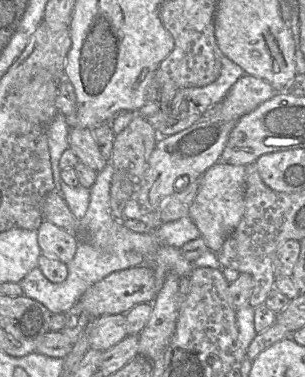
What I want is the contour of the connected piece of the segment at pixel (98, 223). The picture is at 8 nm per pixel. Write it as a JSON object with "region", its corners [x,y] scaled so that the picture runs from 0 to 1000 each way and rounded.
{"region":[[[357,427],[331,454],[318,456],[315,477],[295,499],[295,536],[285,562],[279,573],[256,586],[252,613],[246,610],[239,618],[256,631],[256,650],[239,687],[216,700],[223,711],[223,732],[216,743],[200,751],[174,751],[141,729],[125,708],[118,708],[59,748],[72,764],[79,785],[131,801],[170,833],[220,828],[305,753],[331,745],[364,724],[403,714],[469,703],[515,703],[544,708],[554,719],[567,719],[587,735],[620,735],[636,706],[728,714],[728,703],[715,690],[715,676],[692,663],[679,663],[666,671],[639,692],[636,703],[613,692],[597,676],[593,658],[613,642],[639,637],[659,626],[646,599],[620,573],[597,576],[574,586],[528,592],[518,602],[482,618],[439,615],[407,597],[403,581],[370,578],[361,549],[361,499],[374,454],[377,448]]]}

